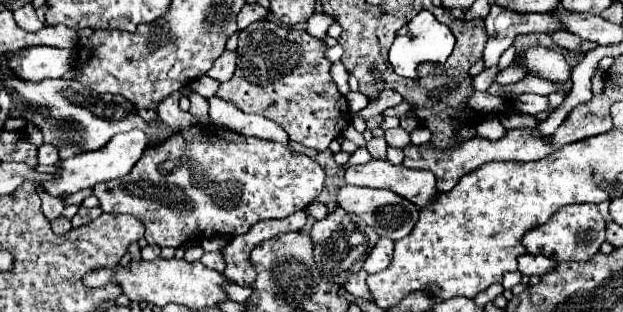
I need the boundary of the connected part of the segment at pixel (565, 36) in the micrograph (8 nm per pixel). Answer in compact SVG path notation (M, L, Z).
M565 30L553 32L553 34L551 34L551 40L553 40L555 46L559 46L559 48L563 48L563 50L567 50L567 52L579 52L579 54L585 54L585 52L589 52L589 50L593 50L593 48L597 46L597 44L587 42L587 40L583 40L583 38L577 38L575 34L569 34L569 32L565 32Z

